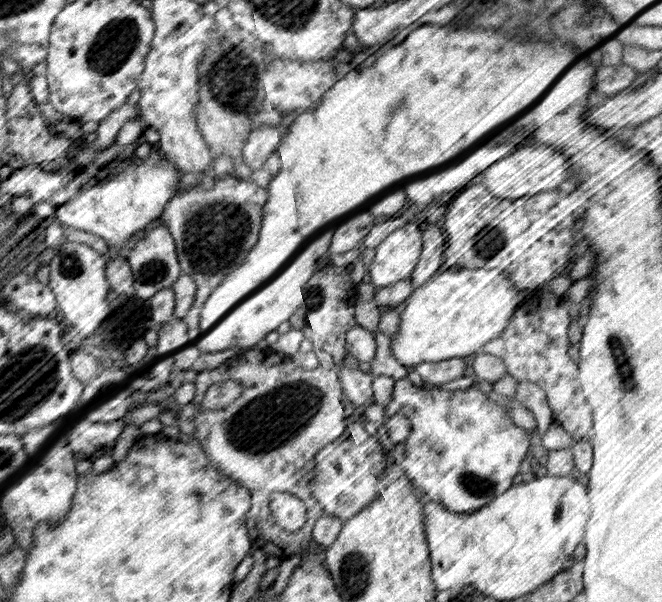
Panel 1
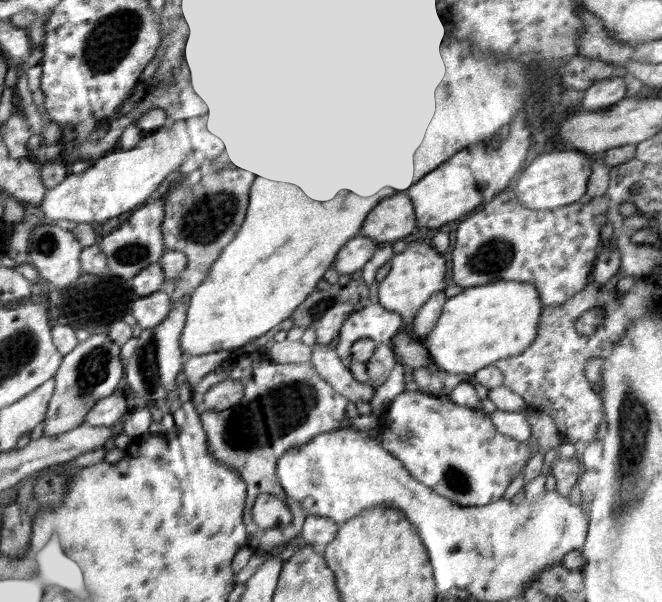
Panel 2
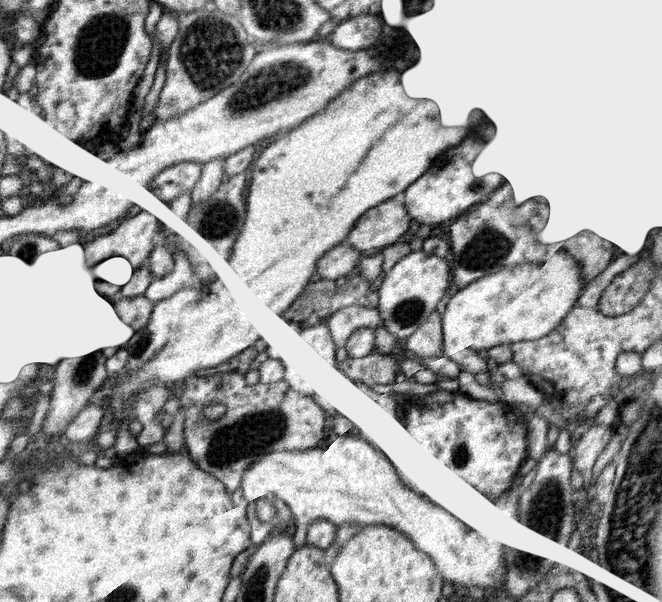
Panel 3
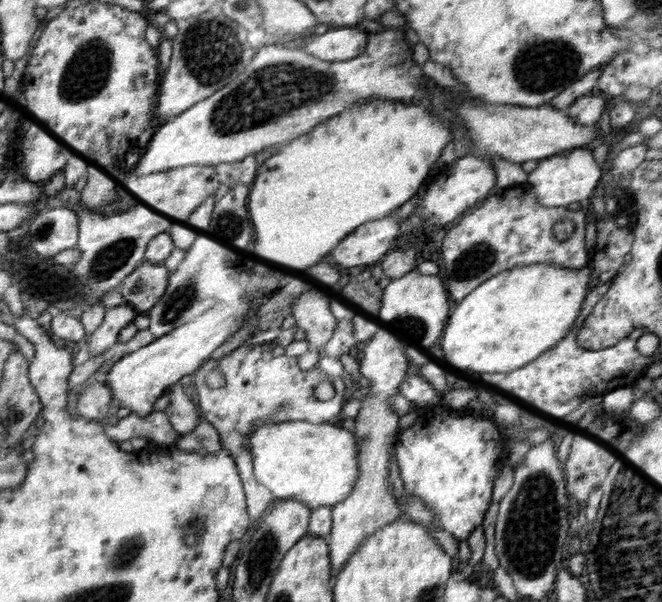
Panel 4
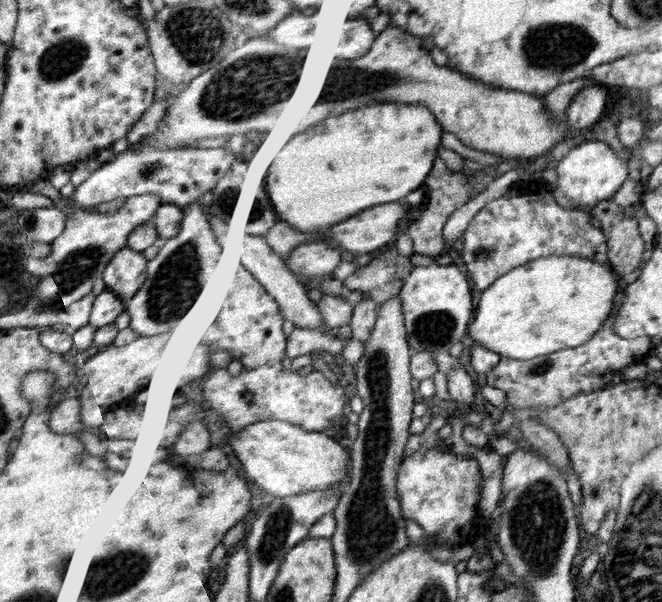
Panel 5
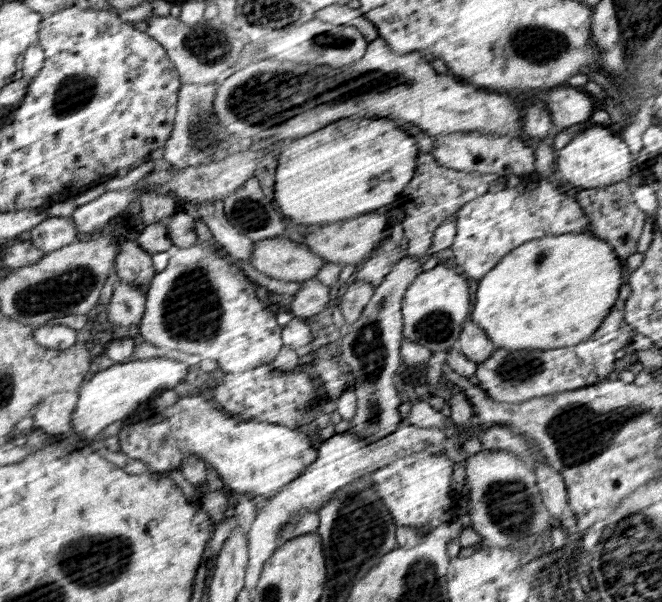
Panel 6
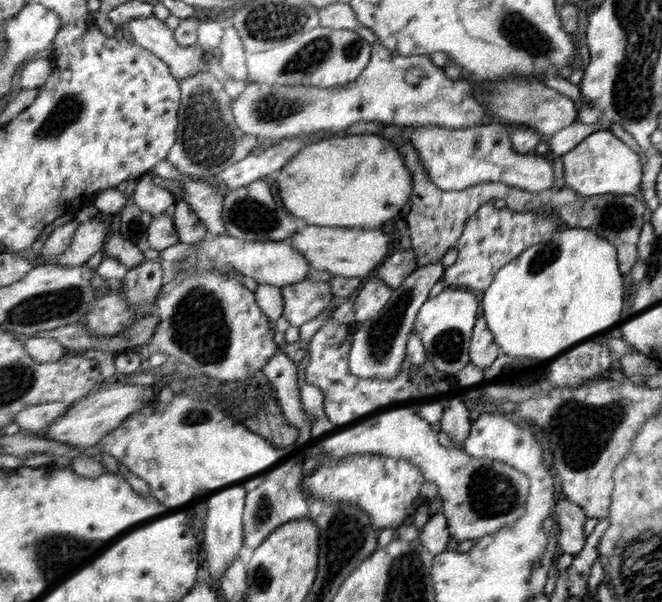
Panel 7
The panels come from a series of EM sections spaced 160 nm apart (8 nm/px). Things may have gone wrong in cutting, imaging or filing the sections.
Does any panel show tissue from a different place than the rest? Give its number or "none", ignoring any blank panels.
none

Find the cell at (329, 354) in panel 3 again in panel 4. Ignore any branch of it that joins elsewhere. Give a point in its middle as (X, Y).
(312, 311)

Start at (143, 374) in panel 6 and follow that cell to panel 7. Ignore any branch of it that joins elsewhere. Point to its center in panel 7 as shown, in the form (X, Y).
(90, 420)

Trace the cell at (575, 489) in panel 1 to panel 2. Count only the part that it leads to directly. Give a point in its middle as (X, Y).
(495, 552)

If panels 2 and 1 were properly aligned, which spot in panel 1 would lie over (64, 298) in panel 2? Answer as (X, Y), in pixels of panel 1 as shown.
(79, 317)

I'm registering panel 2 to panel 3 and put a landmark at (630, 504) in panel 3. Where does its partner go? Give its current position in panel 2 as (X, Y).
(615, 518)

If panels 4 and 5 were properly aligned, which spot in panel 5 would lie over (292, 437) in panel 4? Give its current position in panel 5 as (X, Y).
(299, 445)

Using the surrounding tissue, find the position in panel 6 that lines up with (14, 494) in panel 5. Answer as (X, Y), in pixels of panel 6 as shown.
(28, 489)

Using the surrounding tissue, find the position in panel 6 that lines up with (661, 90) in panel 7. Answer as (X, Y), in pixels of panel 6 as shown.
(659, 82)

